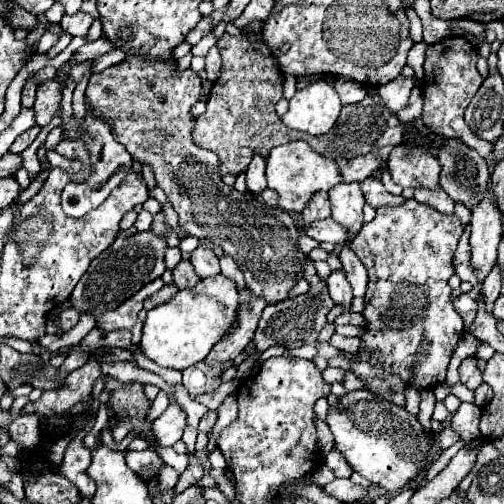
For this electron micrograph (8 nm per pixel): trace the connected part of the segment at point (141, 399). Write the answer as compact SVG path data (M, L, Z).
M107 376L107 390L111 392L111 400L109 400L109 408L117 410L117 414L121 414L121 422L119 426L113 430L113 438L117 442L121 442L127 434L147 434L147 442L149 448L155 440L153 436L153 426L145 422L149 410L151 410L151 402L145 398L143 394L143 386L135 384L135 382L119 382L111 376Z

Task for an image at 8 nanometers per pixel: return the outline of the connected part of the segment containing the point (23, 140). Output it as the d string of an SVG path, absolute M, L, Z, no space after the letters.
M33 126L31 130L27 130L27 132L23 132L21 136L17 136L17 140L11 144L11 148L9 148L9 152L13 152L13 154L21 154L35 138L37 138L37 134L41 132L41 128L39 126Z

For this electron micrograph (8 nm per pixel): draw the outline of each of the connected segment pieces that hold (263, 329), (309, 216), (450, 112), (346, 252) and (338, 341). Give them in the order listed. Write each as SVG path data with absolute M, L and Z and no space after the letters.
M307 260L307 264L305 264L303 278L311 284L311 290L307 294L291 298L291 300L285 300L279 306L267 306L263 310L259 326L255 330L255 338L253 338L253 342L255 342L259 352L265 352L267 348L271 348L275 344L281 344L281 346L285 346L289 350L289 348L299 348L299 346L317 342L317 336L319 336L321 328L327 322L327 312L333 308L333 300L329 298L327 284L323 280L319 280L311 260Z
M315 194L313 202L309 202L309 206L301 212L301 222L303 226L309 226L315 220L325 220L331 216L331 208L329 208L329 198L327 194Z
M445 38L443 42L431 44L427 48L425 58L425 82L423 82L423 124L437 136L443 138L459 138L465 146L477 150L483 158L489 158L493 152L494 143L477 138L463 120L463 112L469 106L471 98L483 84L483 76L475 68L477 62L477 48L467 38Z
M349 244L343 246L339 260L343 264L343 272L349 280L349 284L353 286L353 296L365 296L367 290L367 274L365 274L365 266L361 266L359 258L349 250Z
M333 334L331 344L341 351L352 354L357 353L361 349L360 339L358 337L346 337L339 336L339 334Z

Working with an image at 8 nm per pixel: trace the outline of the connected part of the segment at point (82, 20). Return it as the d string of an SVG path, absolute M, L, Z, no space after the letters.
M77 12L77 14L73 14L73 16L65 14L59 24L61 24L61 28L63 28L65 32L69 32L71 36L85 36L87 30L89 30L89 26L91 26L91 22L93 22L93 18L91 18L89 14Z

